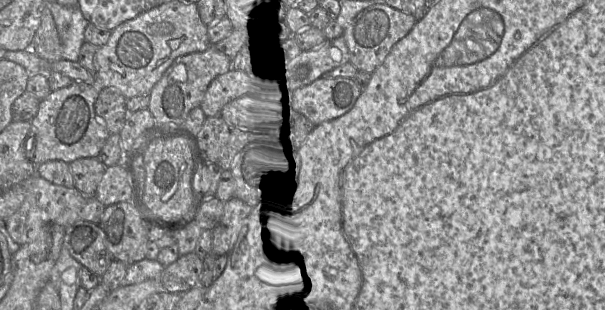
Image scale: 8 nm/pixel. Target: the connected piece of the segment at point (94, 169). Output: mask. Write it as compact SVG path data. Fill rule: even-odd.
M98 157L79 158L69 165L74 179L74 187L85 196L95 195L106 166Z

